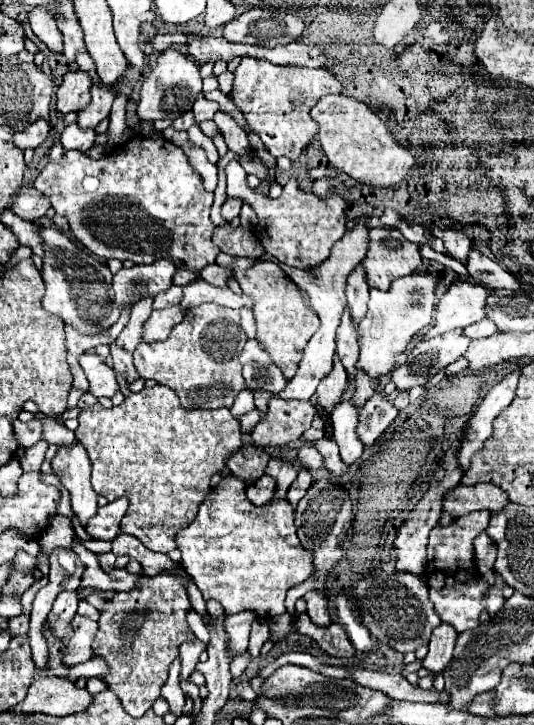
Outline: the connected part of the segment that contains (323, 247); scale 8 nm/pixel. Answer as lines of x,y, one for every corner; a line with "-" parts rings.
238,161
228,163
226,177
228,177
228,197
240,197
254,209
258,217
255,235
266,249
266,253
284,265
298,269
310,269
320,265
322,261
326,261
326,257
330,257
332,245
346,233
346,215
344,215
346,201
338,195
320,199
314,193
302,191
298,187
298,181
290,179
284,185
282,195
273,199
248,187
246,173

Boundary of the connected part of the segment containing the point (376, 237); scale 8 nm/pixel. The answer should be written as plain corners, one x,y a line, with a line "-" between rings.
372,229
370,231
370,249
368,249
368,255
362,261
362,265
368,271
368,285
386,291
394,279
398,279
402,275
410,275
418,269
418,265
422,265
420,245
410,243
396,229

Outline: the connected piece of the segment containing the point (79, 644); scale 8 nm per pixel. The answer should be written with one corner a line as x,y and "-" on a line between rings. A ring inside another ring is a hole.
76,615
72,619
72,637
62,641
64,643
64,657
62,663
72,667
76,663
84,663
92,657
92,641
94,641
94,633
98,631
98,623
88,619
88,617
80,617
-
84,625
84,627
80,627

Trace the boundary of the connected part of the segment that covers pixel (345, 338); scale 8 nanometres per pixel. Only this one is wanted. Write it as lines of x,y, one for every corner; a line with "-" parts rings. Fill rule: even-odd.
348,305
342,313
342,323
336,333
336,353
340,355
342,365
348,371
348,377
354,377
354,373
358,373
358,369
354,369
354,365
358,361
358,333
354,329

